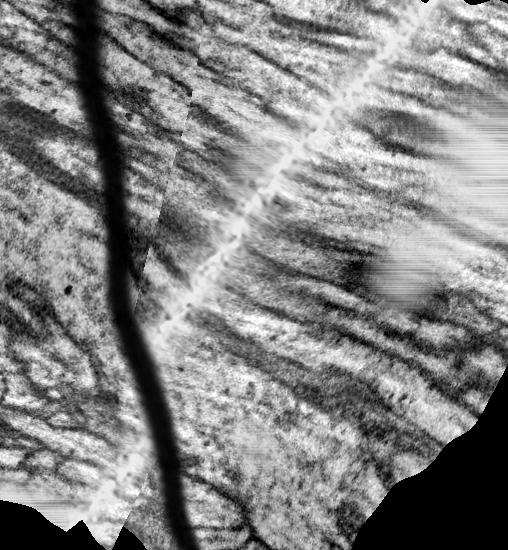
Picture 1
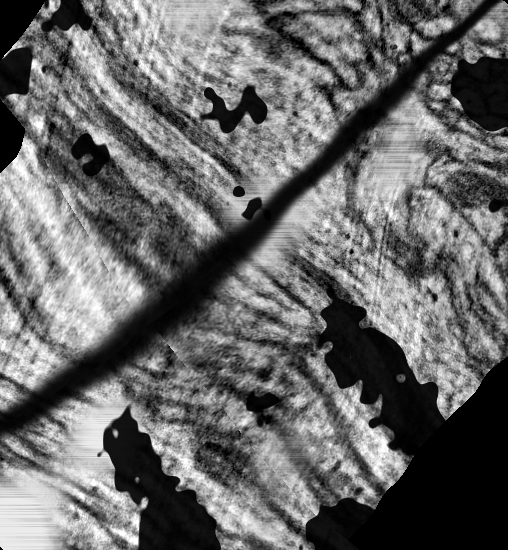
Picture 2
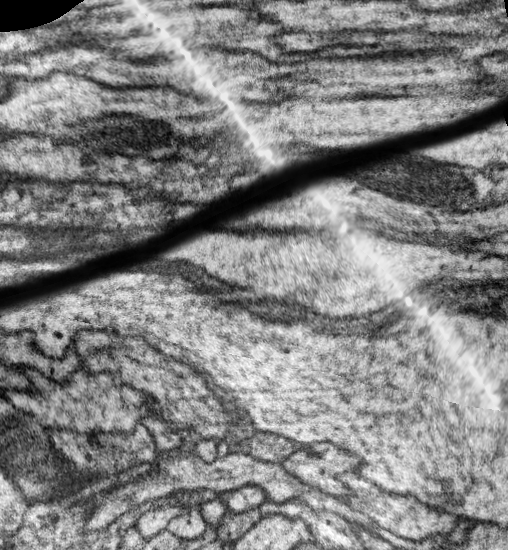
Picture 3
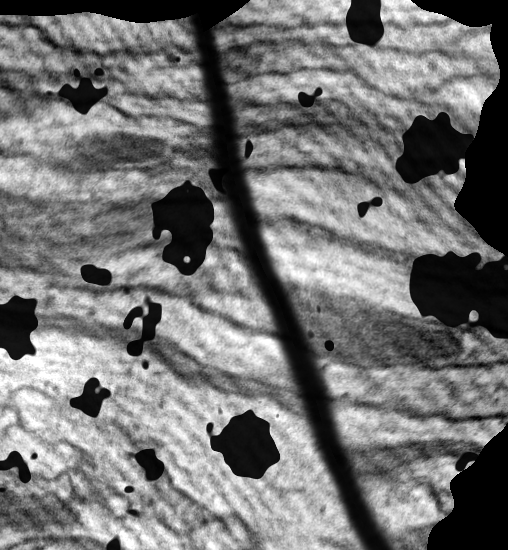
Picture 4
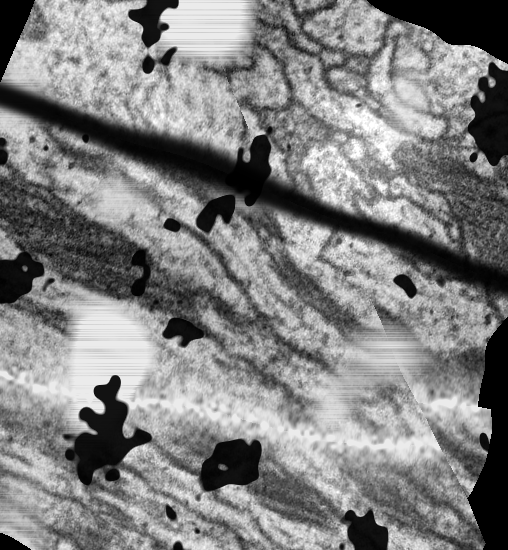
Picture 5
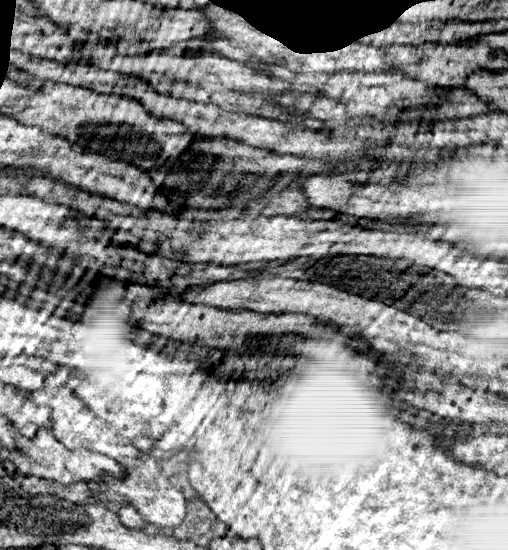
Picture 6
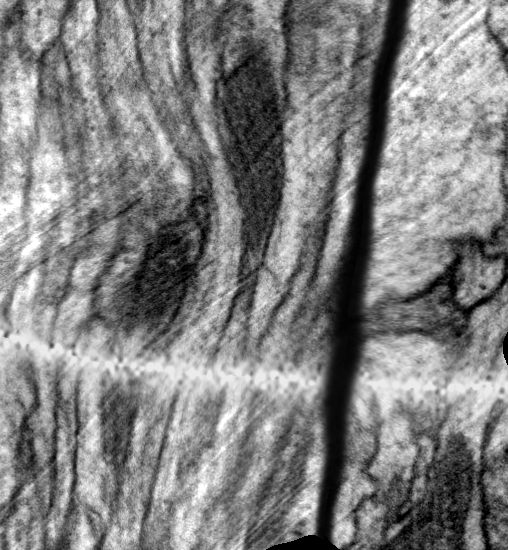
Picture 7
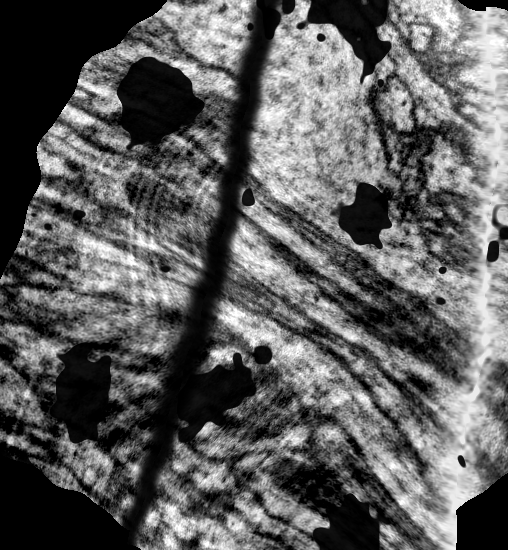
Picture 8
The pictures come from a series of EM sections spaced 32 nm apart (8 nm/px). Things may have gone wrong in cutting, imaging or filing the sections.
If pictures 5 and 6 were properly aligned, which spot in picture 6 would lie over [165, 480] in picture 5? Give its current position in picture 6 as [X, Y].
[246, 123]

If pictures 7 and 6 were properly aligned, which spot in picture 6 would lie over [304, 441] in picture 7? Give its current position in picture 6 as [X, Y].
[83, 321]

